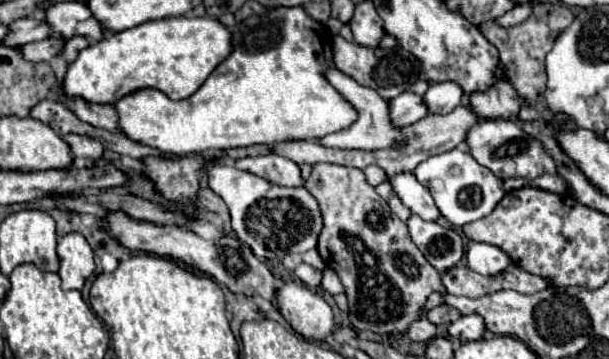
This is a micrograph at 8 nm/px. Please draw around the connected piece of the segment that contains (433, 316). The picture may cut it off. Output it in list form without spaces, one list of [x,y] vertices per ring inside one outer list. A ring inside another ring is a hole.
[[[444,304],[444,306],[438,306],[438,308],[432,308],[428,314],[426,314],[426,318],[432,322],[432,324],[450,324],[450,322],[454,322],[456,318],[460,318],[460,312],[456,310],[456,308],[452,308],[452,306],[448,306],[448,304]]]

